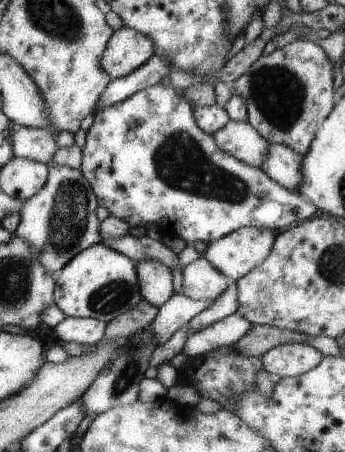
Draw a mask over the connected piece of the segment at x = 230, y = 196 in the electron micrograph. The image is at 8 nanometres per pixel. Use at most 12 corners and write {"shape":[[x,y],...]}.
{"shape":[[179,89],[94,113],[98,206],[167,242],[319,214],[223,152]]}

